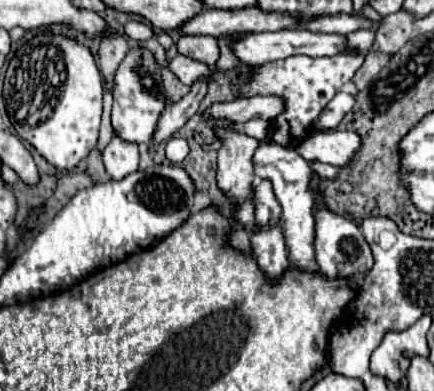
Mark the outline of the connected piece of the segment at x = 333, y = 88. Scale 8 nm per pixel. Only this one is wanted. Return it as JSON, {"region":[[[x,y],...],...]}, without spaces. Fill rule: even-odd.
{"region":[[[357,30],[353,34],[347,34],[345,40],[349,42],[349,50],[345,54],[335,54],[335,56],[321,56],[321,58],[311,58],[311,56],[289,56],[285,60],[277,62],[265,62],[257,66],[255,74],[245,82],[237,98],[251,98],[251,96],[281,96],[285,100],[285,110],[271,120],[273,128],[283,128],[283,126],[293,126],[297,128],[297,140],[305,138],[313,130],[313,124],[317,122],[321,110],[329,104],[329,100],[341,90],[345,82],[349,82],[355,72],[361,68],[367,52],[373,46],[375,32],[371,30]]]}

